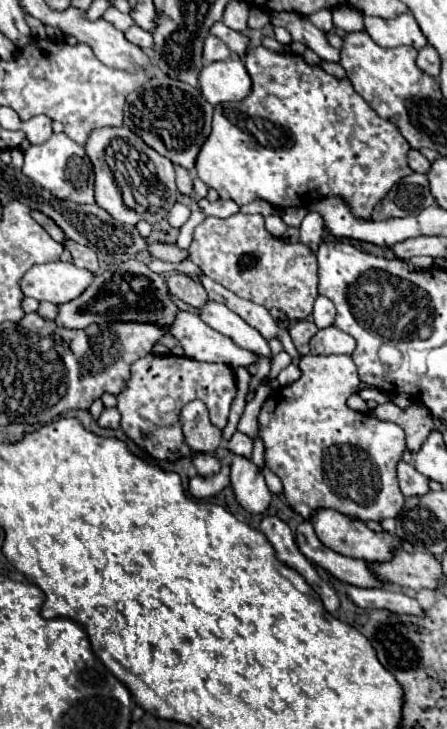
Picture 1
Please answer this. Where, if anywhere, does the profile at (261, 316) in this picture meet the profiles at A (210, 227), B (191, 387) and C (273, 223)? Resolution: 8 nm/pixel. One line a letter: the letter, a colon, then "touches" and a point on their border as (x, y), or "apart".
A: touches (234, 292)
B: apart
C: apart

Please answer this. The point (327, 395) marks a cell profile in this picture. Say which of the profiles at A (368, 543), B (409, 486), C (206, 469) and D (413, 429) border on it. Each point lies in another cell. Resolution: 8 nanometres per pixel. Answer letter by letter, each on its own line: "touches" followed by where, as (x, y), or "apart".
A: touches (338, 512)
B: touches (398, 481)
C: apart
D: touches (392, 422)

